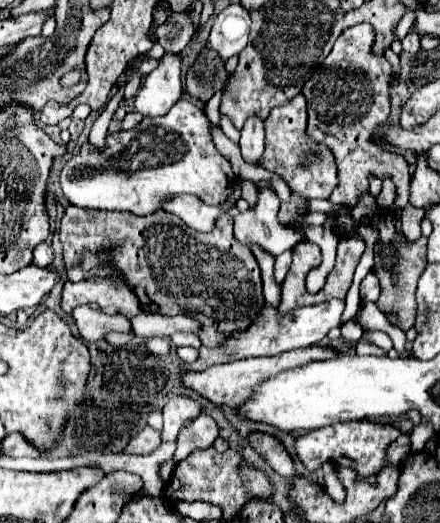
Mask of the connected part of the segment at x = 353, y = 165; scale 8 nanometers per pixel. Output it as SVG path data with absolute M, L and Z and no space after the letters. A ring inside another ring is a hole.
M370 23L348 27L334 43L330 55L304 83L302 95L308 101L308 135L318 143L326 143L338 165L340 183L330 195L330 203L352 209L358 199L368 193L368 179L374 175L378 179L390 177L394 181L401 196L394 204L403 209L409 202L410 193L408 163L402 155L388 153L382 145L372 141L376 127L388 119L390 81L394 77L392 65L382 55L374 55L372 45L374 29Z

